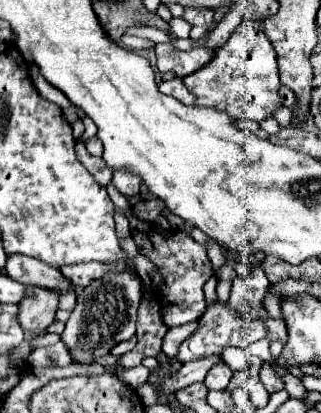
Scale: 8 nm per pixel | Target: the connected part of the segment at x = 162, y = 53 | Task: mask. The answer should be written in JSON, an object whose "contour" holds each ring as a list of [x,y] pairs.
{"contour":[[[170,43],[156,45],[156,67],[160,73],[172,71],[178,77],[186,77],[188,73],[194,73],[196,69],[202,69],[206,61],[214,57],[214,51],[208,51],[206,47],[194,47],[190,51],[178,51]]]}

